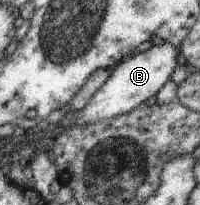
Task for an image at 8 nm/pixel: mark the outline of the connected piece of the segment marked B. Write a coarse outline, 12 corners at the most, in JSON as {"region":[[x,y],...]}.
{"region":[[167,42],[131,54],[90,103],[69,117],[84,126],[129,113],[181,62]]}

